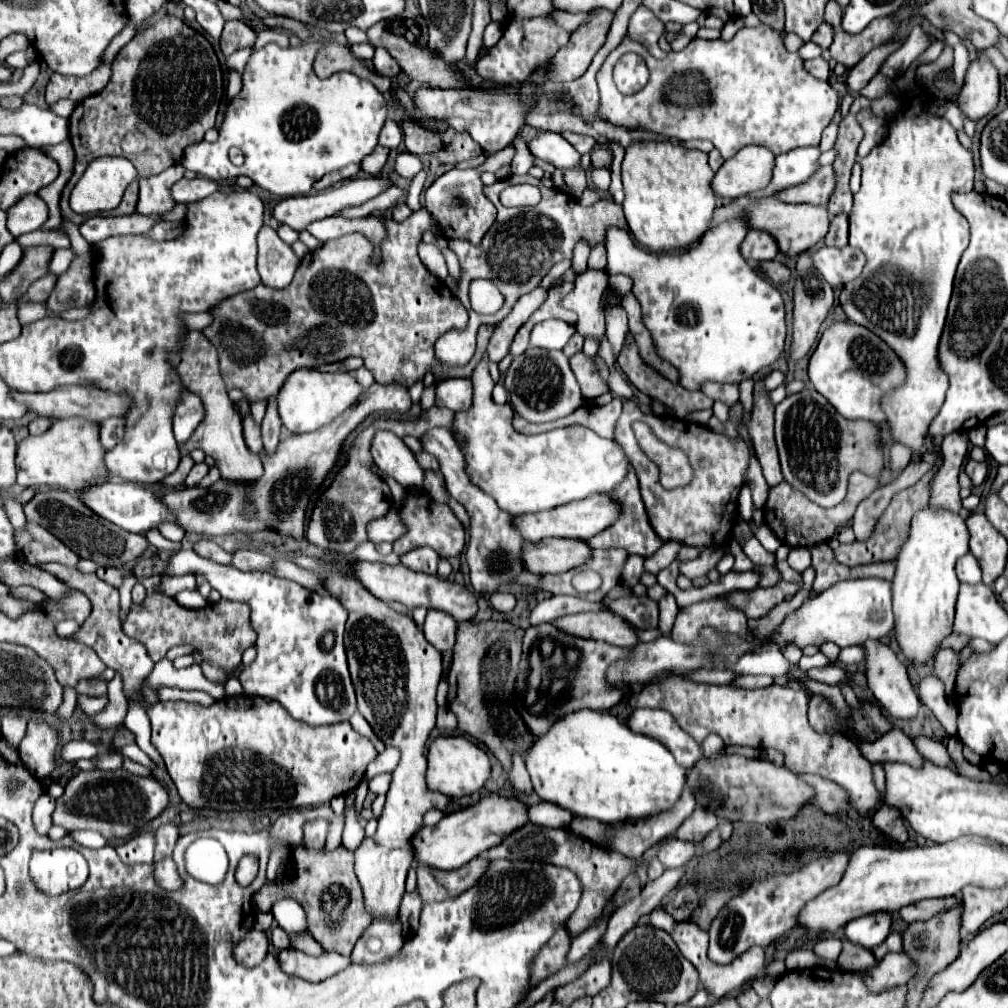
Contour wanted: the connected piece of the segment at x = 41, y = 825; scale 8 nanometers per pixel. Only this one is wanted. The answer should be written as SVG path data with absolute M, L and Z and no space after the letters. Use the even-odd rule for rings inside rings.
M43 794L33 810L33 822L39 834L47 834L47 830L51 828L51 812L55 810L55 800L49 794Z

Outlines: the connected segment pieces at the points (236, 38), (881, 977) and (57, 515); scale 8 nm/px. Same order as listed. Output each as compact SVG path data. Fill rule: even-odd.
M229 20L225 22L225 30L221 36L221 50L225 56L231 56L233 52L241 48L249 48L255 44L255 30L251 30L245 22L241 20Z
M889 952L875 964L875 968L867 968L859 976L863 976L863 982L867 982L871 992L883 992L907 984L907 980L915 974L915 968L915 962L909 960L907 954Z
M41 490L35 494L31 502L25 504L25 516L27 520L47 528L53 536L57 536L67 548L71 548L79 558L95 560L99 566L115 566L121 568L125 564L133 564L145 550L147 550L147 540L143 534L133 534L127 532L95 512L91 512L75 494L69 494L65 490Z

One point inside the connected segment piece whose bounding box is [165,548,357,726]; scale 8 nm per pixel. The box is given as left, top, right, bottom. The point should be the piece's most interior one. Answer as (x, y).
(301, 663)

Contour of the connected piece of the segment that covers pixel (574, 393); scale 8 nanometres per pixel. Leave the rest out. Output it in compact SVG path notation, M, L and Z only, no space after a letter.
M527 348L521 356L513 358L505 376L505 388L509 392L511 406L527 422L551 422L569 416L585 402L575 374L569 368L569 358L563 356L561 350Z

